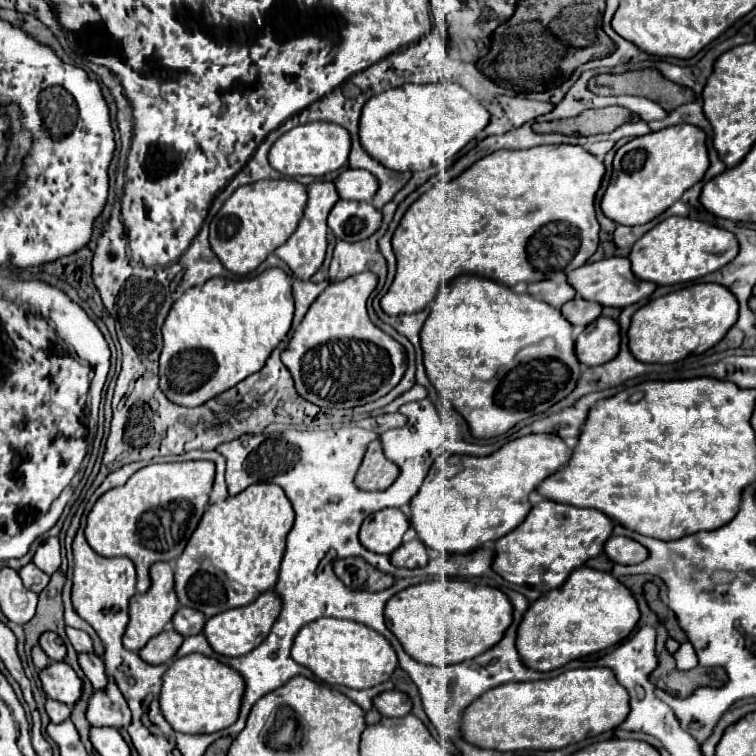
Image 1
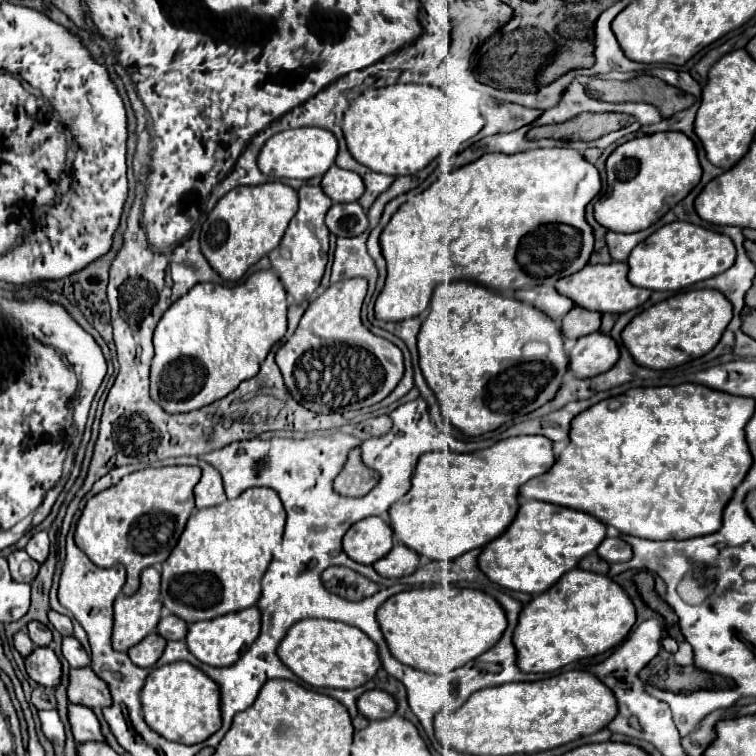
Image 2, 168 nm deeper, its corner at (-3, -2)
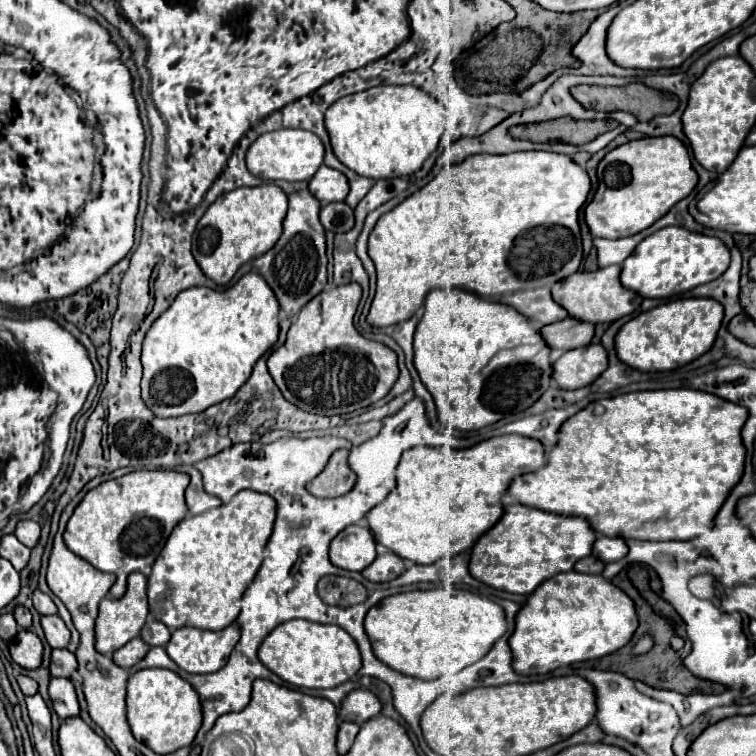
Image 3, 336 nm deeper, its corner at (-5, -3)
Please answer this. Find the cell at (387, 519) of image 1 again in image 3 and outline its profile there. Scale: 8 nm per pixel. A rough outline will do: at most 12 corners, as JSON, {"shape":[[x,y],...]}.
{"shape":[[349,526],[329,544],[337,568],[361,572],[375,560],[369,528]]}

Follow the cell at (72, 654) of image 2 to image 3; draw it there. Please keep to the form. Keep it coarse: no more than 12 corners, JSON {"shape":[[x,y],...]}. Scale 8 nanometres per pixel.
{"shape":[[57,614],[43,616],[41,628],[51,648],[67,648],[71,634]]}

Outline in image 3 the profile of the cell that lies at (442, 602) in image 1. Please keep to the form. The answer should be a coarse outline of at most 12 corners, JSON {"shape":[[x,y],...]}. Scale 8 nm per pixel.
{"shape":[[389,596],[363,626],[383,664],[421,680],[481,660],[507,632],[493,600]]}

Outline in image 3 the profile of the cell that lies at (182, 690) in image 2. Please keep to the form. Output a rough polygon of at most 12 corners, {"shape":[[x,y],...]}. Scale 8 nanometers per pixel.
{"shape":[[171,670],[129,676],[131,734],[155,754],[189,746],[201,702]]}

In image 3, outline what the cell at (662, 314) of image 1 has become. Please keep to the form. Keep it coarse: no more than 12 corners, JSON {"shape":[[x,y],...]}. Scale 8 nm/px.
{"shape":[[665,302],[615,336],[623,364],[673,370],[713,346],[721,304]]}

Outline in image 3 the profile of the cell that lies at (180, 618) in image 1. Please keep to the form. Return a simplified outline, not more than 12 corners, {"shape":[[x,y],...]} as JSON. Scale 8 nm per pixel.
{"shape":[[147,620],[149,646],[165,646],[171,632],[159,620]]}

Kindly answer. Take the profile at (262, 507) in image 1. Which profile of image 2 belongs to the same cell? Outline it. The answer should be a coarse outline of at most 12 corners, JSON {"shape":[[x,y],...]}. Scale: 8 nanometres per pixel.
{"shape":[[269,487],[195,511],[161,571],[189,625],[257,605],[283,539]]}

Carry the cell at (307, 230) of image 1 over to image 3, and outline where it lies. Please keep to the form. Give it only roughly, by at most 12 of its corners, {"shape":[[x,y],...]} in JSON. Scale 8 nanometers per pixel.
{"shape":[[309,190],[289,194],[283,234],[251,260],[295,318],[327,284],[325,228]]}

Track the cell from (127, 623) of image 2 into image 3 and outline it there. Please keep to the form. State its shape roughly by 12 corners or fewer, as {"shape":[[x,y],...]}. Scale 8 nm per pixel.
{"shape":[[127,578],[121,598],[103,598],[95,648],[111,656],[147,622],[147,578]]}

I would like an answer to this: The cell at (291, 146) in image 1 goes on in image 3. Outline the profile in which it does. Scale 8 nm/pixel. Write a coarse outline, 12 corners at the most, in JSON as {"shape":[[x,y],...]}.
{"shape":[[307,130],[261,134],[247,170],[261,180],[309,180],[325,148]]}

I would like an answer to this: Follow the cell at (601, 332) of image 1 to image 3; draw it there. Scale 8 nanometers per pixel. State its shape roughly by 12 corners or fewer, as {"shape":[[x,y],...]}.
{"shape":[[601,344],[567,350],[553,364],[563,390],[589,386],[607,368]]}

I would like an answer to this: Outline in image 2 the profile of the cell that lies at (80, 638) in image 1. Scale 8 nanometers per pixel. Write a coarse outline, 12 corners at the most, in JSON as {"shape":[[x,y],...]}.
{"shape":[[49,611],[49,621],[63,635],[73,635],[69,617]]}

